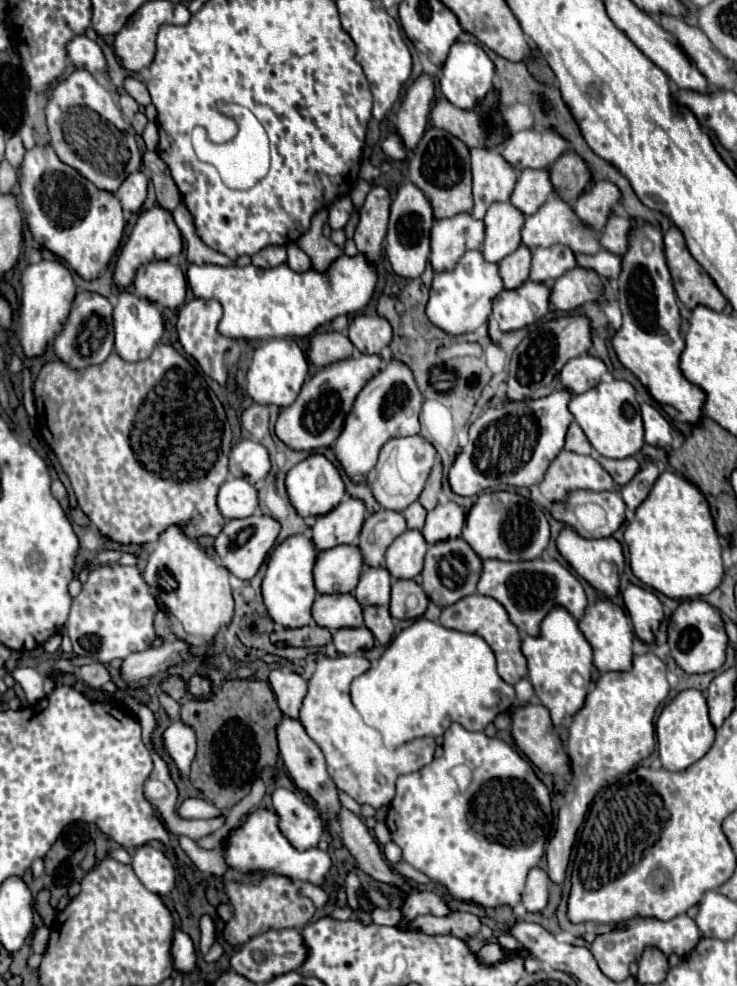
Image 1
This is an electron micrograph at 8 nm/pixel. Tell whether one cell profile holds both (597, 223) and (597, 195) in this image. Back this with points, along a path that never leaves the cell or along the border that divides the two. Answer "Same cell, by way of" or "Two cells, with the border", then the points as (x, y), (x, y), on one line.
Same cell, by way of (605, 210)

